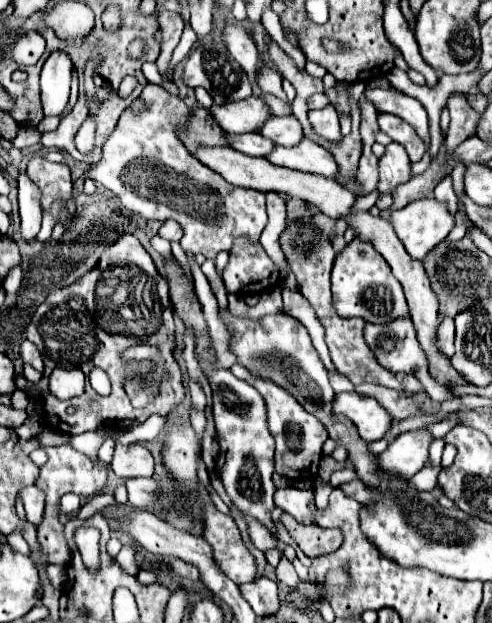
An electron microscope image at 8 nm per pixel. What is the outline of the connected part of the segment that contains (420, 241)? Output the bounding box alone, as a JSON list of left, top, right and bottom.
[390,199,454,259]

